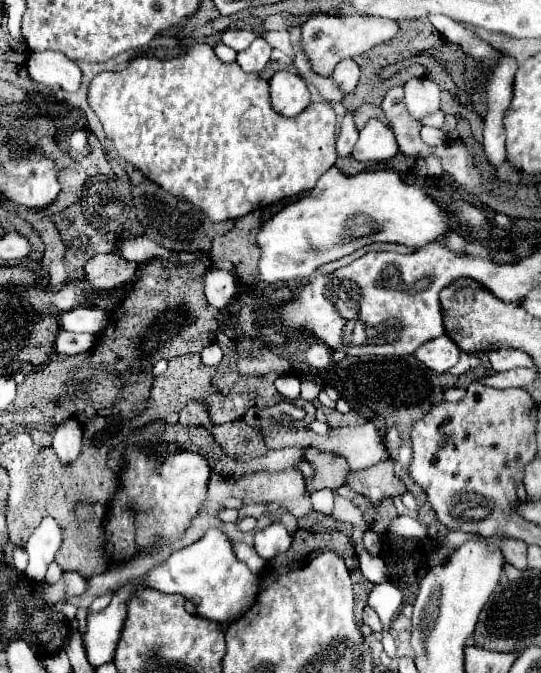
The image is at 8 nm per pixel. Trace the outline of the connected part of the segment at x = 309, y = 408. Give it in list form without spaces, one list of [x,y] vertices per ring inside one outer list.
[[[298,398],[297,405],[304,407],[306,410],[306,416],[303,420],[297,420],[294,424],[297,427],[307,427],[311,422],[315,420],[316,408],[311,402],[306,402],[302,398]]]

